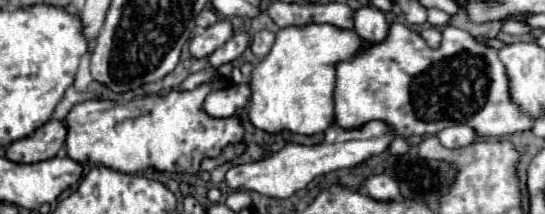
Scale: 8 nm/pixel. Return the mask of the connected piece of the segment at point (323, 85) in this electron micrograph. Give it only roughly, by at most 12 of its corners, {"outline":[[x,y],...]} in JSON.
{"outline":[[332,24],[280,28],[250,76],[250,122],[322,134],[336,64],[368,46]]}

